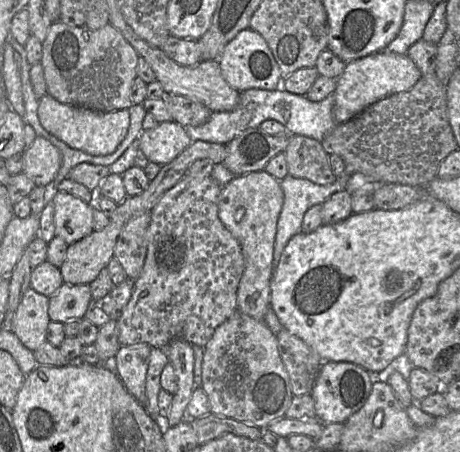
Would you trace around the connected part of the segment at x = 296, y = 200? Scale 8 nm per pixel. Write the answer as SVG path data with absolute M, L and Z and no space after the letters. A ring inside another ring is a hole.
M345 171L329 185L319 185L305 178L287 175L280 181L283 205L277 222L274 242L273 270L280 260L288 241L302 231L306 211L316 204L324 203L332 194L346 189L351 172Z

